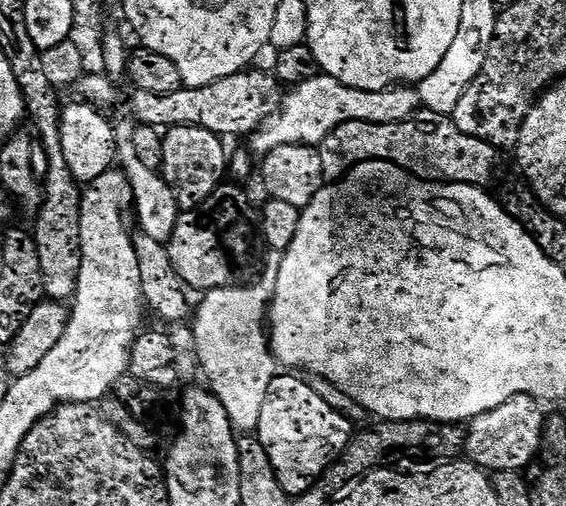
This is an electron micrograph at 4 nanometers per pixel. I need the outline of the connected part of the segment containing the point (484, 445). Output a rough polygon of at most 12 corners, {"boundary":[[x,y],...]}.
{"boundary":[[522,394],[472,419],[468,459],[495,474],[527,469],[547,416]]}

